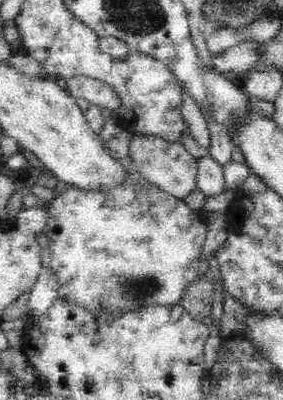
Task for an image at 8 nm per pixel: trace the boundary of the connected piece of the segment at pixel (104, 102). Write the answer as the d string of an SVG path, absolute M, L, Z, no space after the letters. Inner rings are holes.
M75 76L62 81L64 88L75 98L85 98L90 105L111 111L121 106L119 95L105 82L89 76Z

